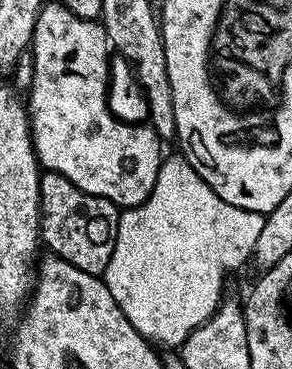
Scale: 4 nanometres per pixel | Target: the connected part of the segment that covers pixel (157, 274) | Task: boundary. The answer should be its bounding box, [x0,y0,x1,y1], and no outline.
[104,156,265,348]

